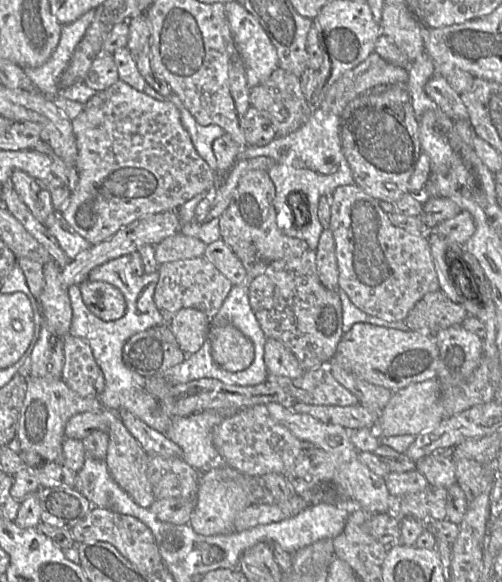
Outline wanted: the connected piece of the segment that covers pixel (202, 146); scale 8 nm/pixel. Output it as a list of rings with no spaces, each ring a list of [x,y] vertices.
[[[146,84],[143,93],[161,102],[172,102],[178,108],[181,123],[188,132],[197,153],[206,161],[209,167],[216,172],[217,160],[212,146],[213,142],[221,137],[225,131],[219,125],[215,124],[207,126],[200,125],[175,93],[163,96],[148,84]]]

